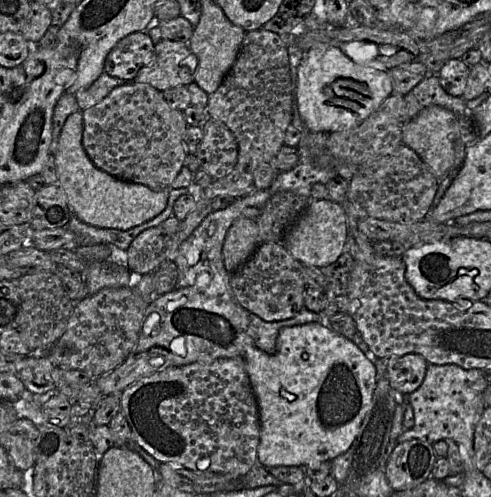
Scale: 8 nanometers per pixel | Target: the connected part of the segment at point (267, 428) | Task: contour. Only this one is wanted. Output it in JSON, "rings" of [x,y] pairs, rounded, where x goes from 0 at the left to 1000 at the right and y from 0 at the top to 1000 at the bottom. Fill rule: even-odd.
{"rings":[[[633,648],[593,658],[576,658],[564,676],[562,706],[546,712],[519,696],[501,702],[497,710],[501,746],[509,765],[519,803],[523,807],[530,845],[530,883],[523,903],[525,934],[540,940],[609,938],[623,940],[652,936],[660,928],[674,928],[703,911],[725,883],[737,849],[762,813],[762,791],[768,777],[766,738],[743,712],[711,682],[680,668],[652,650]]]}

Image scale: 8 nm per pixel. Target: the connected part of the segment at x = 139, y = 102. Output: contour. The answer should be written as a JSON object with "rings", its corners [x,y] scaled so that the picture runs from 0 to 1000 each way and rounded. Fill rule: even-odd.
{"rings":[[[255,171],[246,179],[238,179],[220,189],[210,199],[193,207],[175,227],[175,252],[171,268],[173,298],[196,334],[222,356],[265,370],[281,374],[348,374],[352,364],[367,352],[369,344],[377,338],[379,318],[383,304],[377,290],[377,270],[383,262],[383,249],[375,231],[354,219],[334,201],[332,185],[285,185],[269,171]]]}

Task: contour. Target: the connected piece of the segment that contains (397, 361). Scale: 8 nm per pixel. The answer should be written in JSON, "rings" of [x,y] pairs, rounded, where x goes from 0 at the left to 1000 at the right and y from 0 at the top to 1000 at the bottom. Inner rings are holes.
{"rings":[[[851,712],[796,718],[790,726],[790,765],[796,781],[833,795],[859,773],[872,730]]]}

